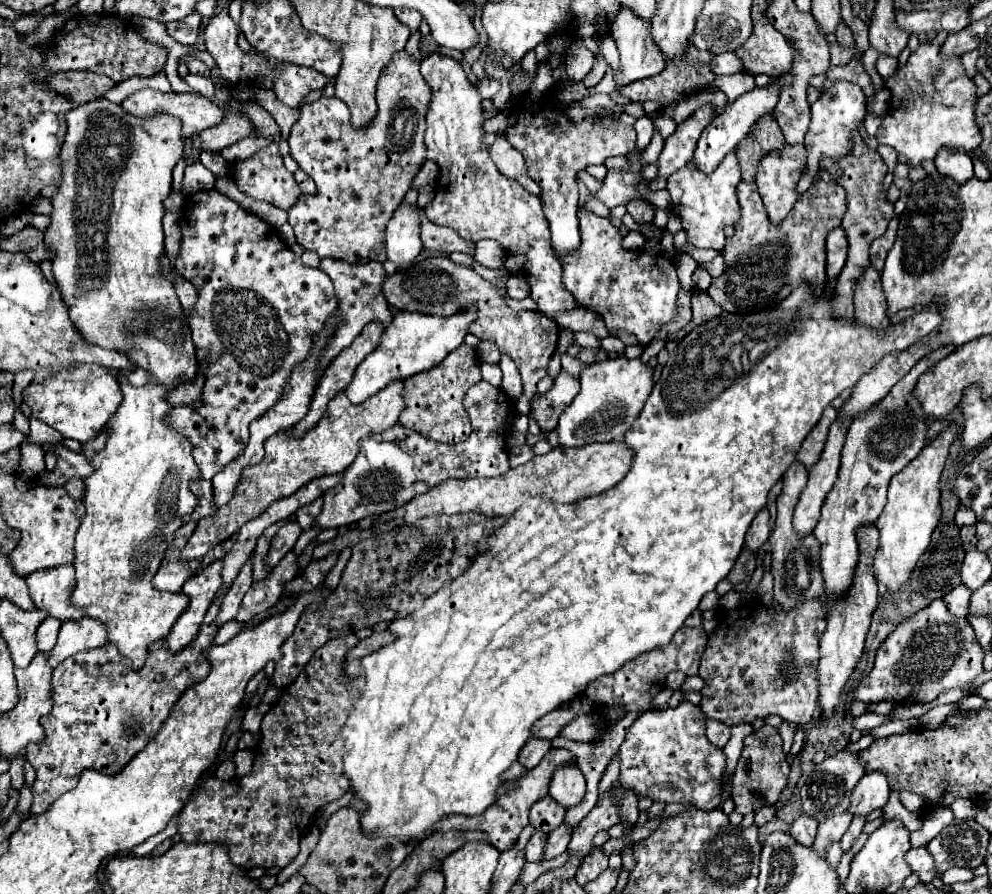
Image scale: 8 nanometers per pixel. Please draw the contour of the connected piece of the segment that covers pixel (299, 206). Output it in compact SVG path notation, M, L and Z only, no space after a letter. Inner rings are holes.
M406 50L398 52L392 62L382 70L378 82L378 114L372 124L364 130L352 130L350 126L350 110L336 96L322 96L316 102L300 106L300 118L292 126L288 144L290 156L298 162L300 170L304 170L316 182L316 194L302 194L292 210L288 210L288 224L294 228L298 244L306 250L316 252L320 258L336 258L352 264L360 262L384 262L384 230L394 210L400 206L404 194L410 190L410 182L420 170L426 158L424 146L424 130L426 130L426 110L430 102L430 90L420 74L420 66L412 60Z

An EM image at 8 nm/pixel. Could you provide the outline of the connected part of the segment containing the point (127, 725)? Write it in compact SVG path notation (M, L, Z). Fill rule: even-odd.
M220 588L200 624L196 640L180 654L168 654L162 640L150 648L144 666L132 672L130 660L116 646L106 644L98 650L74 654L52 672L52 712L40 718L44 740L40 746L30 746L26 754L26 760L36 770L32 814L46 812L56 798L76 788L82 770L90 768L106 776L118 774L152 740L188 682L198 682L210 672L204 650L210 648L216 636L214 618L224 592L226 588Z

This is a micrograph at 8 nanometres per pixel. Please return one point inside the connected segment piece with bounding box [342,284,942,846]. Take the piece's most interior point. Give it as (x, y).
(580, 589)

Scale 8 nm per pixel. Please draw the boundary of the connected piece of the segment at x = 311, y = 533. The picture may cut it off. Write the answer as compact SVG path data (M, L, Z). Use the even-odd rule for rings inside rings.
M312 528L312 530L302 532L302 534L300 534L300 538L298 538L298 542L294 544L294 554L296 554L296 556L300 556L300 554L302 554L302 550L304 550L304 548L306 548L314 538L316 538L316 534L318 534L318 532L320 532L320 530L314 530L314 528Z

